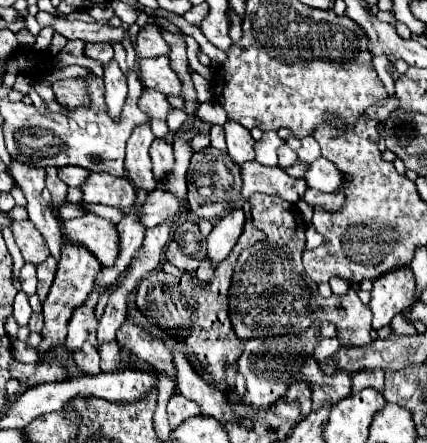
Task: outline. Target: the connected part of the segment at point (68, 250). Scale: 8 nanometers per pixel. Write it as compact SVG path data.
M65 244L61 248L61 260L59 260L55 282L53 282L53 286L49 290L49 296L43 302L43 316L45 316L43 338L45 340L39 344L41 356L47 350L51 350L55 346L61 346L65 342L67 322L71 318L71 310L81 306L89 298L89 292L93 292L93 284L97 280L97 272L101 272L101 268L103 266L97 262L97 258L87 248L81 248L79 244Z

